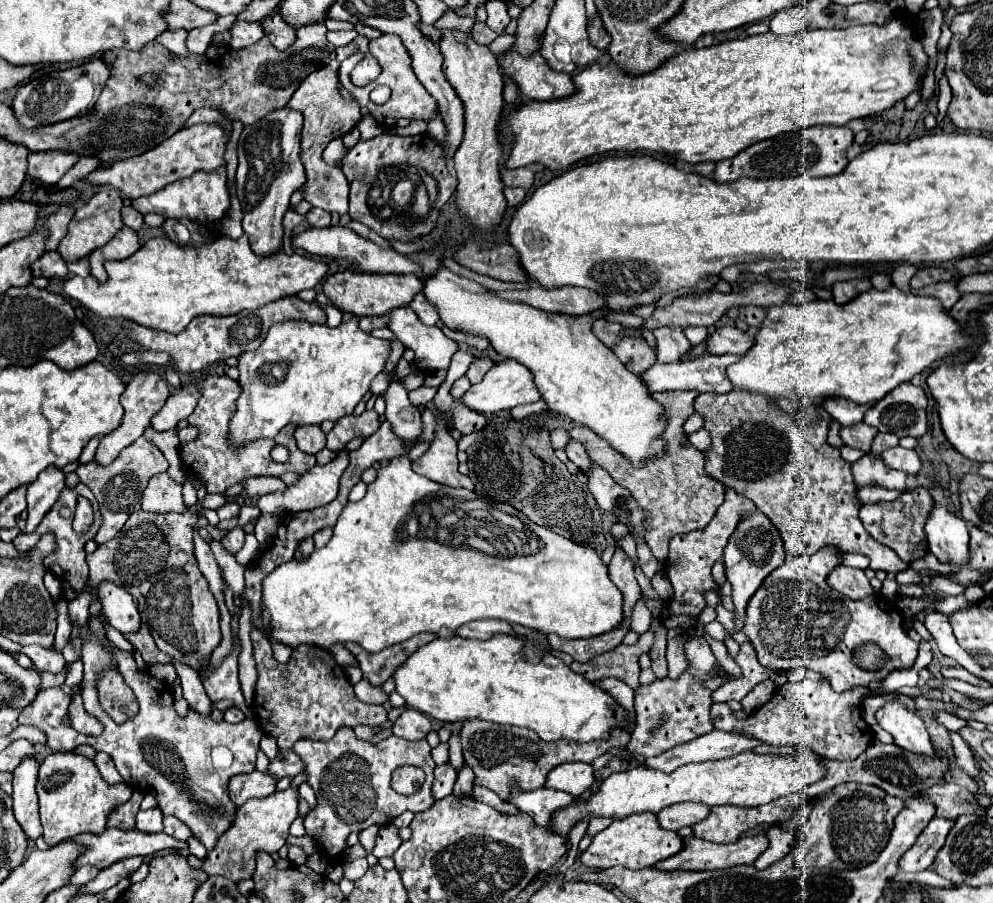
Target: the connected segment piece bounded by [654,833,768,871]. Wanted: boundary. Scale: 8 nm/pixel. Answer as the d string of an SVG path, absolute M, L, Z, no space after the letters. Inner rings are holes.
M764 833L754 837L742 837L730 845L718 845L712 841L702 841L696 837L684 839L684 849L660 863L656 869L662 871L706 871L706 869L726 869L736 865L752 865L768 847L768 837Z

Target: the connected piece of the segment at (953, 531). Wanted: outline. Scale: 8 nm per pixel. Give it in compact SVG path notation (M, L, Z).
M934 503L928 523L924 525L928 537L928 549L938 557L938 561L960 567L968 561L968 523L956 513L948 511L944 505Z

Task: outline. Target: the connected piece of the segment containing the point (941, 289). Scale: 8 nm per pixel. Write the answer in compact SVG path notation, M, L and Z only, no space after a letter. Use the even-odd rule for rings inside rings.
M944 281L944 283L936 283L936 285L928 285L918 293L928 293L934 295L942 301L944 309L952 309L952 305L960 299L960 291L956 289L956 285L952 281Z

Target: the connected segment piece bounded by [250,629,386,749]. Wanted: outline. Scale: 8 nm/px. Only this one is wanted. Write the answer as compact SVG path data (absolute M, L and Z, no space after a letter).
M250 631L254 645L254 659L258 665L258 685L252 711L264 733L278 739L280 749L292 749L302 737L326 741L332 739L340 727L370 725L378 727L386 721L386 709L380 705L362 703L348 681L346 671L334 661L332 653L322 647L296 647L288 663L278 663L272 655L270 641L262 631Z

